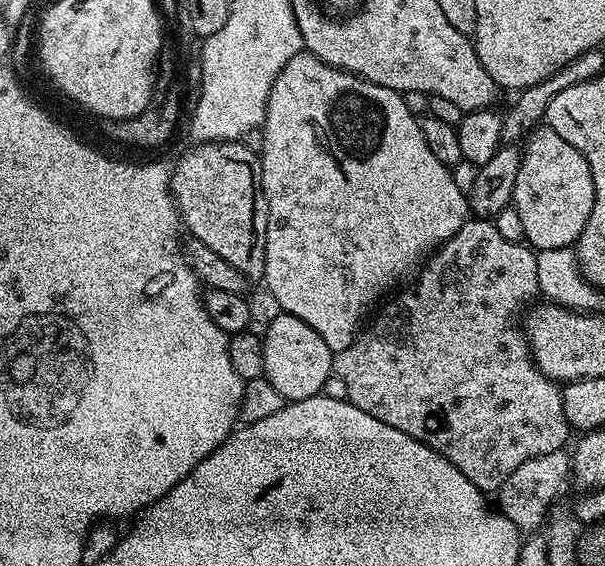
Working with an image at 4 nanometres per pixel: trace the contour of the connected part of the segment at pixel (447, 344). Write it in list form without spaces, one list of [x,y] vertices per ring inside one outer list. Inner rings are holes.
[[[468,218],[461,226],[461,230],[457,230],[453,238],[440,244],[434,255],[422,265],[417,279],[411,286],[411,292],[405,293],[404,296],[399,296],[396,300],[388,299],[382,305],[384,308],[379,313],[374,313],[375,321],[371,325],[368,323],[353,343],[345,346],[345,350],[334,353],[333,375],[346,383],[347,399],[351,404],[357,406],[357,410],[365,410],[365,414],[373,414],[377,422],[385,422],[385,426],[393,426],[393,430],[401,430],[401,434],[409,434],[409,438],[417,438],[417,442],[437,450],[437,454],[453,462],[453,466],[457,466],[457,470],[461,470],[461,474],[465,474],[465,478],[469,478],[469,482],[473,482],[473,486],[480,488],[484,494],[490,493],[490,488],[491,491],[498,490],[505,482],[505,478],[509,478],[509,474],[513,474],[513,470],[521,466],[521,462],[537,458],[541,454],[560,451],[567,440],[567,432],[569,433],[563,393],[560,385],[539,369],[535,357],[531,354],[524,329],[520,325],[519,328],[515,325],[515,311],[522,304],[529,303],[534,296],[540,295],[536,253],[526,243],[509,242],[509,238],[504,238],[490,219]]]

